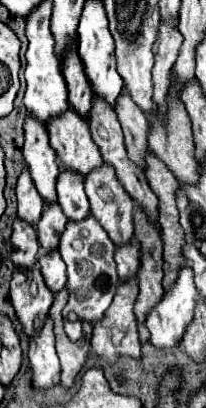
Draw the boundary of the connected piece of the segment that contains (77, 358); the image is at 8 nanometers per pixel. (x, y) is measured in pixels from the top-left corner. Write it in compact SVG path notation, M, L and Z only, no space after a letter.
M65 287L55 295L55 301L51 305L51 319L55 323L55 337L57 337L57 355L61 359L61 381L65 387L71 387L77 373L81 371L85 359L87 359L87 351L89 351L89 341L91 341L91 323L85 323L83 327L83 337L79 341L71 341L65 335L63 329L63 317L61 317L61 309L67 303L69 293L65 291Z

